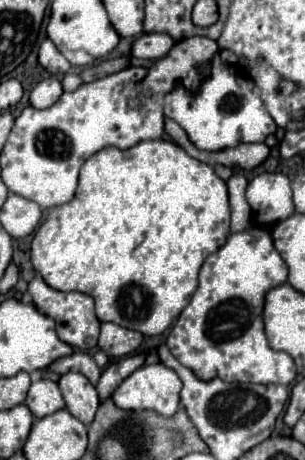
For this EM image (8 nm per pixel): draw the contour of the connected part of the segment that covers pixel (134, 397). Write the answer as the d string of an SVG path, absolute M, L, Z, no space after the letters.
M162 362L156 364L144 364L136 372L132 372L112 394L112 400L116 402L118 408L122 410L152 410L162 416L172 416L180 402L178 402L178 392L182 388L182 380L172 368L166 368Z

